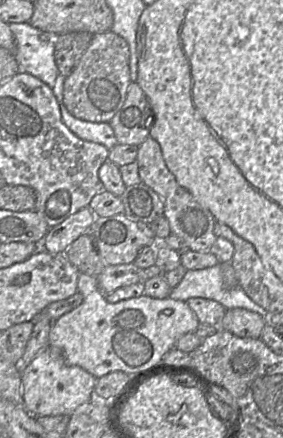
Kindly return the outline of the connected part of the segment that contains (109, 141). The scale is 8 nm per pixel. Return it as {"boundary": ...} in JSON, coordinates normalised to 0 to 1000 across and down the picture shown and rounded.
{"boundary":[[[205,169],[184,199],[205,233],[223,281],[283,317],[371,333],[382,342],[417,329],[403,299],[382,279],[332,281],[265,269],[237,251],[223,228],[223,192],[230,174]]]}

